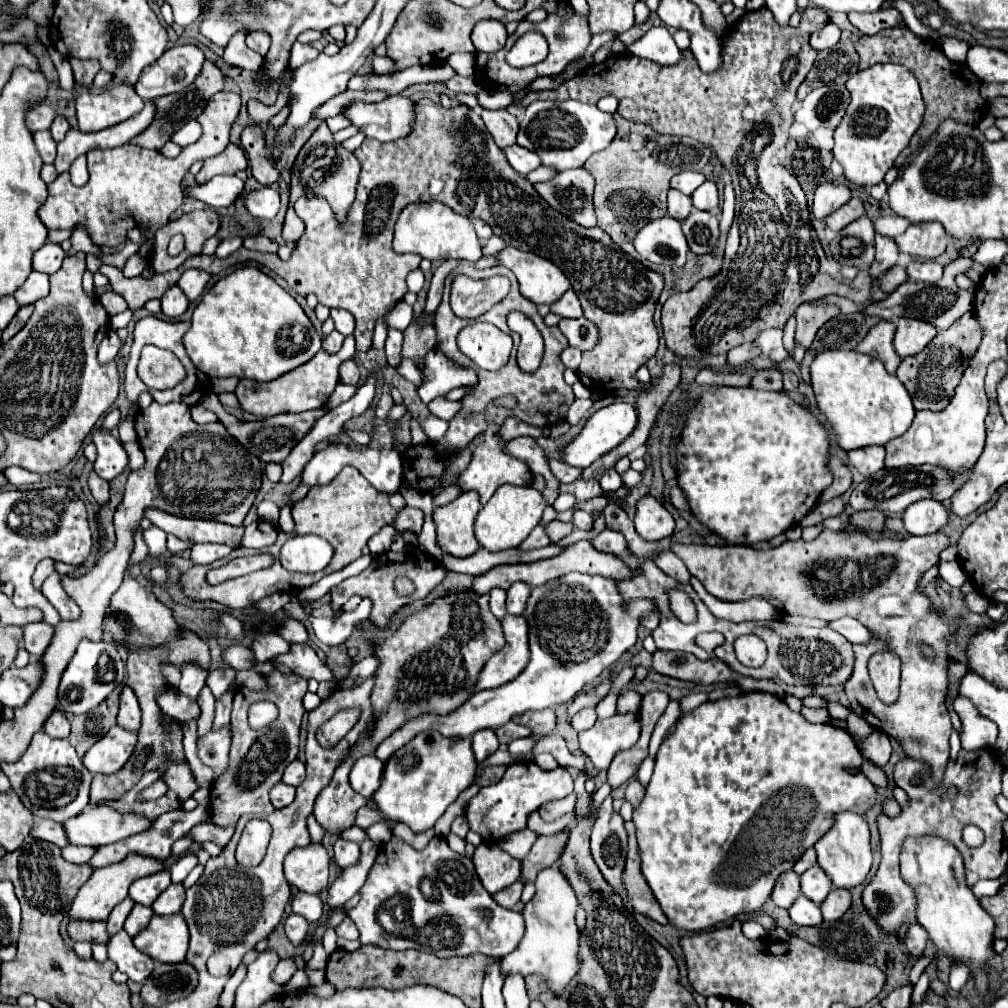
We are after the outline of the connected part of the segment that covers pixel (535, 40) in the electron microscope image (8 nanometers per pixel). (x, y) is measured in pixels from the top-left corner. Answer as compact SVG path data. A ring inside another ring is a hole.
M532 29L514 43L514 47L506 55L506 61L512 67L530 67L530 65L536 65L546 59L546 55L548 55L546 49L548 49L548 43L546 43L544 35L536 29Z

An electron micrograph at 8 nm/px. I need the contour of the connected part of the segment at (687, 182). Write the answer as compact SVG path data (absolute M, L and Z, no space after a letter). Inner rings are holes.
M684 171L680 175L676 175L672 179L672 189L682 191L684 195L692 195L702 183L706 181L706 177L702 173L694 173L694 171Z

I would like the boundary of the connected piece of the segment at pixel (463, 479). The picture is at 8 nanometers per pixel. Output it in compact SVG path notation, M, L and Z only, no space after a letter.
M490 425L490 427L484 431L486 439L472 449L472 459L470 459L468 467L452 477L452 485L460 487L462 493L464 493L464 491L470 491L470 489L476 491L476 493L480 495L480 503L482 503L482 505L488 503L488 499L492 497L492 493L494 493L500 485L504 485L504 483L522 485L522 487L532 485L532 471L528 469L528 465L526 465L524 461L520 461L520 459L516 459L516 457L512 457L510 453L504 451L504 439L500 439L498 431L500 431L498 425Z

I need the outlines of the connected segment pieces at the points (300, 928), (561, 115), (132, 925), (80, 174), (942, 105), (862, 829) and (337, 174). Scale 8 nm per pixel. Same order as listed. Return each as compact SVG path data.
M296 913L288 915L284 927L286 927L286 937L290 939L290 943L294 947L300 947L310 939L310 923Z
M532 101L526 107L524 119L520 123L518 145L536 151L542 159L542 165L562 171L582 167L592 153L606 149L614 137L614 117L610 113L602 113L596 105L586 105L580 101Z
M134 905L132 911L130 911L130 915L128 915L128 919L126 919L126 923L124 923L124 931L126 931L130 937L138 935L138 933L140 933L148 923L150 923L152 915L154 915L152 907Z
M78 157L76 163L72 163L72 167L68 169L70 173L70 181L76 185L76 187L82 187L88 183L88 169L86 169L86 157Z
M890 27L890 29L882 29L882 33L878 35L860 35L858 41L854 43L854 49L860 57L858 61L858 69L868 69L876 63L902 63L906 67L910 67L916 75L916 79L920 81L920 89L922 89L922 99L926 103L926 113L924 113L924 121L920 125L920 129L912 135L910 145L900 153L900 159L896 159L894 167L902 167L902 163L906 161L906 157L918 149L924 141L930 139L930 135L936 131L936 127L940 125L942 119L952 117L960 123L968 123L968 125L978 125L978 121L988 113L988 101L980 95L980 79L964 65L964 63L952 63L940 49L940 45L934 39L926 39L920 35L914 35L908 27Z
M840 811L834 817L834 825L830 827L828 835L822 835L816 845L814 845L816 853L818 853L818 865L826 871L826 875L832 879L834 887L842 887L842 889L852 889L856 885L860 885L870 867L872 867L872 851L870 851L870 831L868 831L868 823L862 815L858 813L850 813L850 811Z
M322 123L314 131L314 135L306 141L306 145L300 149L300 155L296 157L296 163L292 167L290 207L288 207L286 221L284 221L284 231L282 231L284 241L290 243L290 245L294 245L296 239L300 239L300 235L304 233L304 221L294 213L294 203L304 193L318 193L318 195L326 197L328 203L332 205L336 217L340 221L344 221L344 215L348 213L348 207L354 201L354 191L356 191L358 175L360 175L360 161L356 159L356 155L352 151L344 149L340 143L336 143L332 131L328 129L328 125Z

